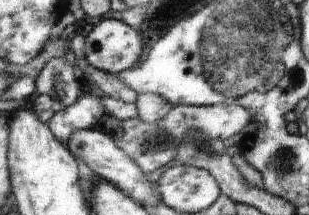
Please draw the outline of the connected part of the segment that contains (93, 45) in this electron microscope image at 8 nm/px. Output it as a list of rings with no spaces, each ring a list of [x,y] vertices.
[[[105,18],[85,38],[84,52],[90,66],[117,75],[140,62],[143,38],[121,20]]]

